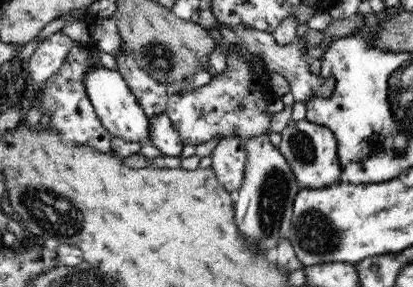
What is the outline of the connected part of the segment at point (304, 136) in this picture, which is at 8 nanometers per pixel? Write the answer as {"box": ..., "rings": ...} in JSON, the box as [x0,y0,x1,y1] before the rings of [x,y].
{"box":[279,119,341,189],"rings":[[[307,119],[290,120],[281,133],[279,153],[285,156],[303,189],[323,189],[341,182],[341,164],[337,159],[337,138],[331,129]]]}

